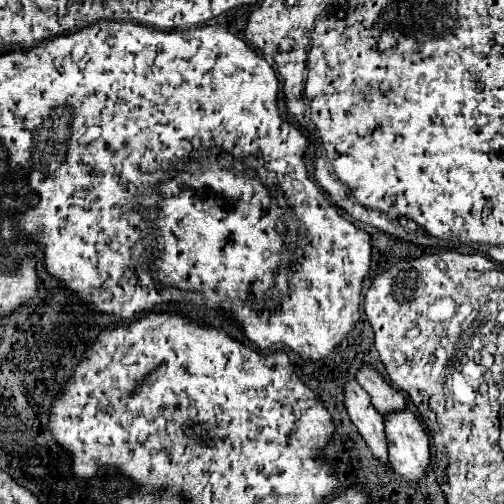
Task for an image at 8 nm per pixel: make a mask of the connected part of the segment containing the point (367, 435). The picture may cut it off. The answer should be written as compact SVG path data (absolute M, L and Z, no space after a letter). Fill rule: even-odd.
M356 378L346 380L344 384L344 406L350 414L350 420L366 440L374 456L388 464L388 450L384 440L384 424L380 412L372 406L368 392L356 384Z

